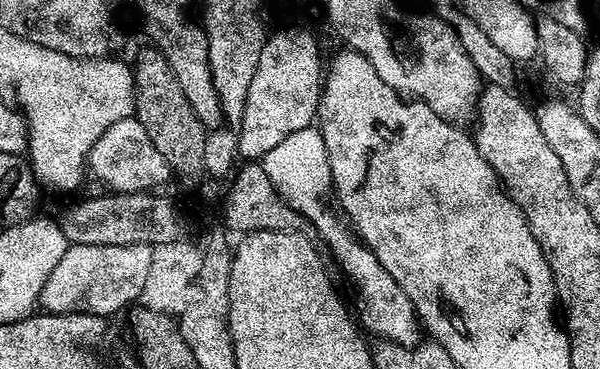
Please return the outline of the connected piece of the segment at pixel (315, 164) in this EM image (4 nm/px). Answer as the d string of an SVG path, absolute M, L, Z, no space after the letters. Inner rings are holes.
M311 126L300 132L288 135L285 140L267 147L266 150L269 155L267 172L274 176L274 191L301 214L303 221L307 225L310 223L318 231L319 238L334 251L334 256L338 259L338 264L342 267L343 274L354 283L354 288L358 291L358 312L362 315L363 326L368 331L375 332L378 338L383 341L407 346L417 345L420 340L420 337L418 337L420 321L418 315L414 312L414 307L408 298L408 294L404 294L404 290L400 290L396 278L392 278L392 274L388 274L388 270L384 270L384 266L380 266L376 254L372 254L372 250L362 243L353 227L348 223L347 217L343 215L339 205L336 203L330 157L326 154L321 131L317 127Z

